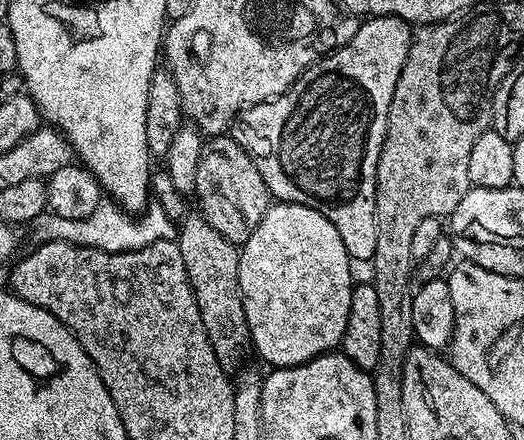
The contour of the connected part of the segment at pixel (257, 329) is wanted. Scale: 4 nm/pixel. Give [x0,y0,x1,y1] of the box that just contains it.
[238,202,354,368]

